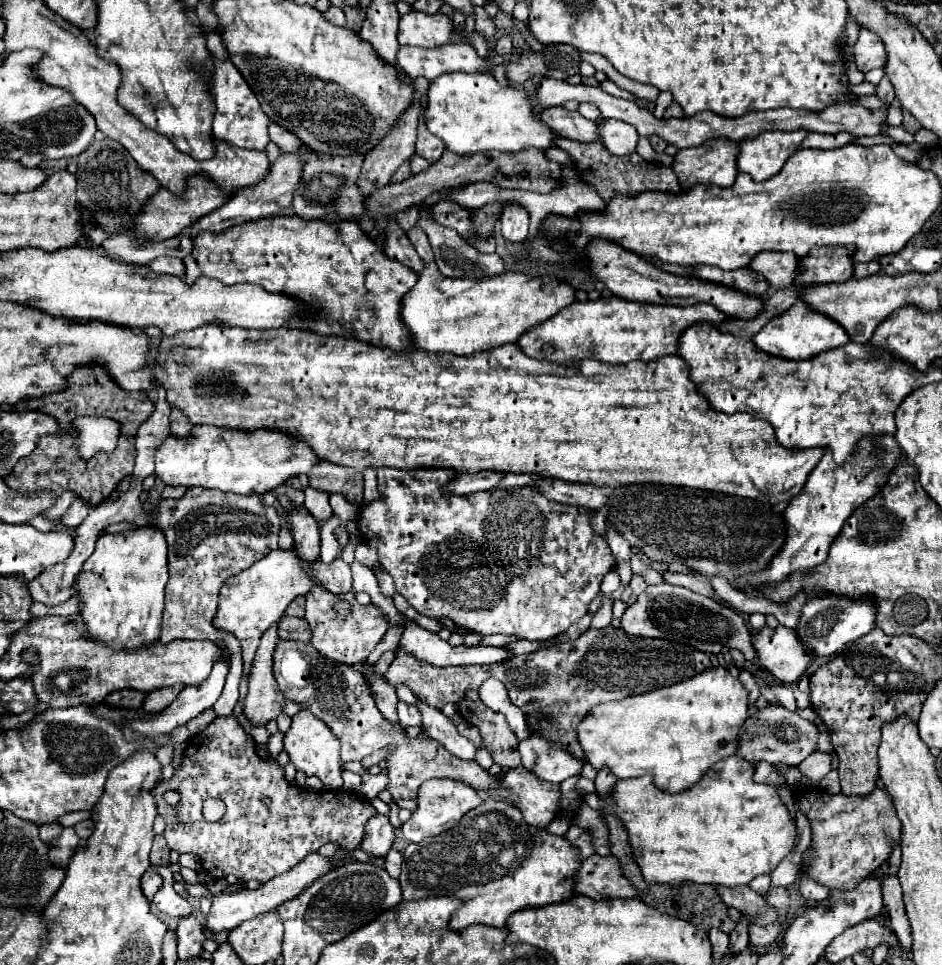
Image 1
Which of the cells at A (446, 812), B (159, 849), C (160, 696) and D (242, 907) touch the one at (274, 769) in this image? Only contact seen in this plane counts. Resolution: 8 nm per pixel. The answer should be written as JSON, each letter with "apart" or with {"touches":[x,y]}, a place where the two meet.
{"A":"apart","B":{"touches":[166,842]},"C":"apart","D":{"touches":[289,870]}}

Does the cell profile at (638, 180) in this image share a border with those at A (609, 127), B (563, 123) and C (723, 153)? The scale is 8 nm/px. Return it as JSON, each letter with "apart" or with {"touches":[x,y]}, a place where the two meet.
{"A":{"touches":[610,152]},"B":{"touches":[576,140]},"C":{"touches":[677,178]}}

